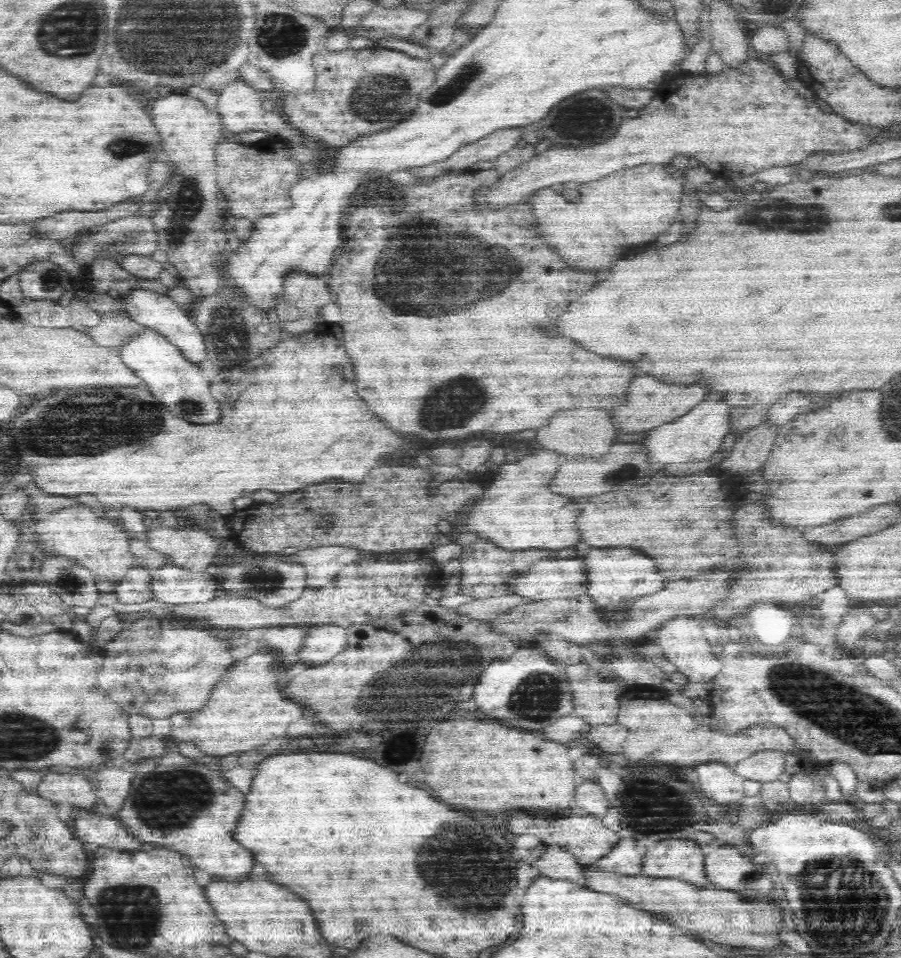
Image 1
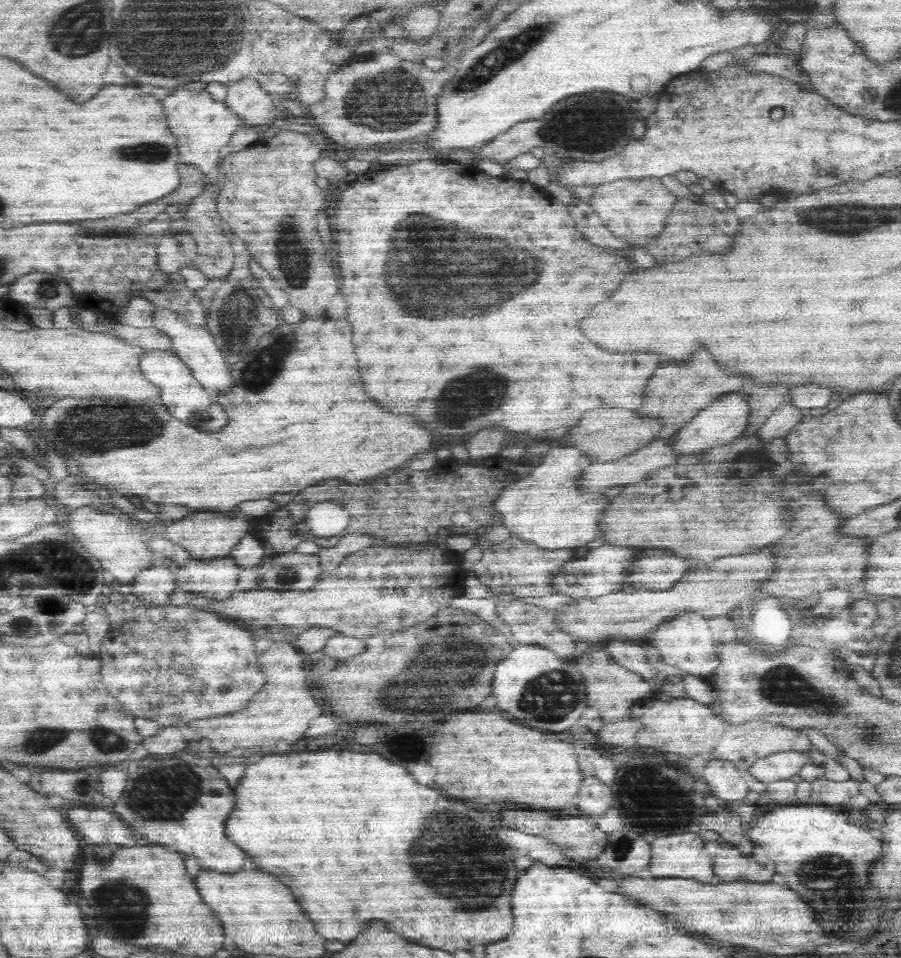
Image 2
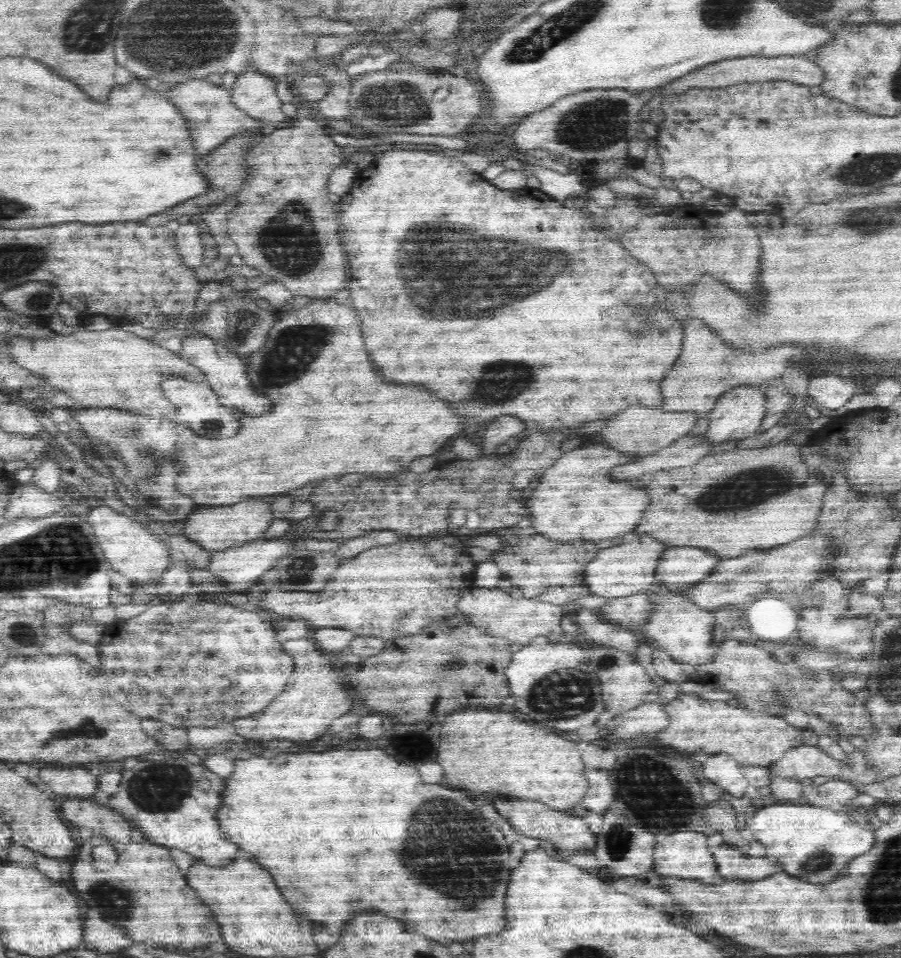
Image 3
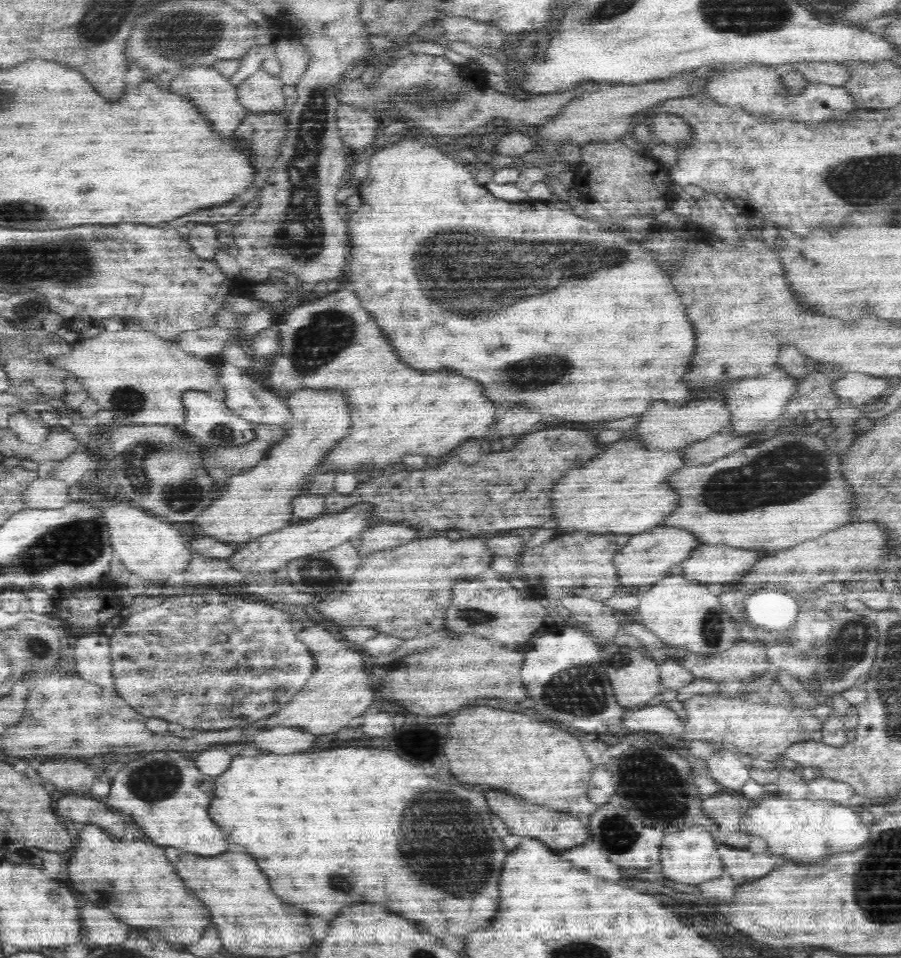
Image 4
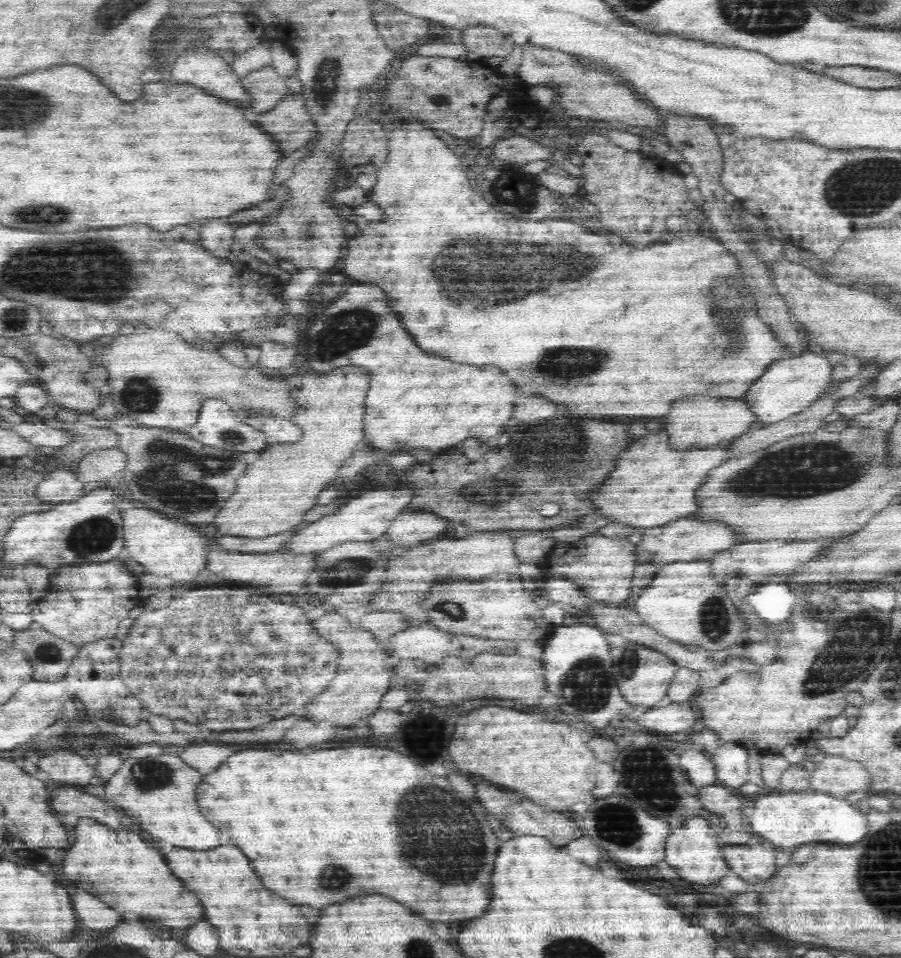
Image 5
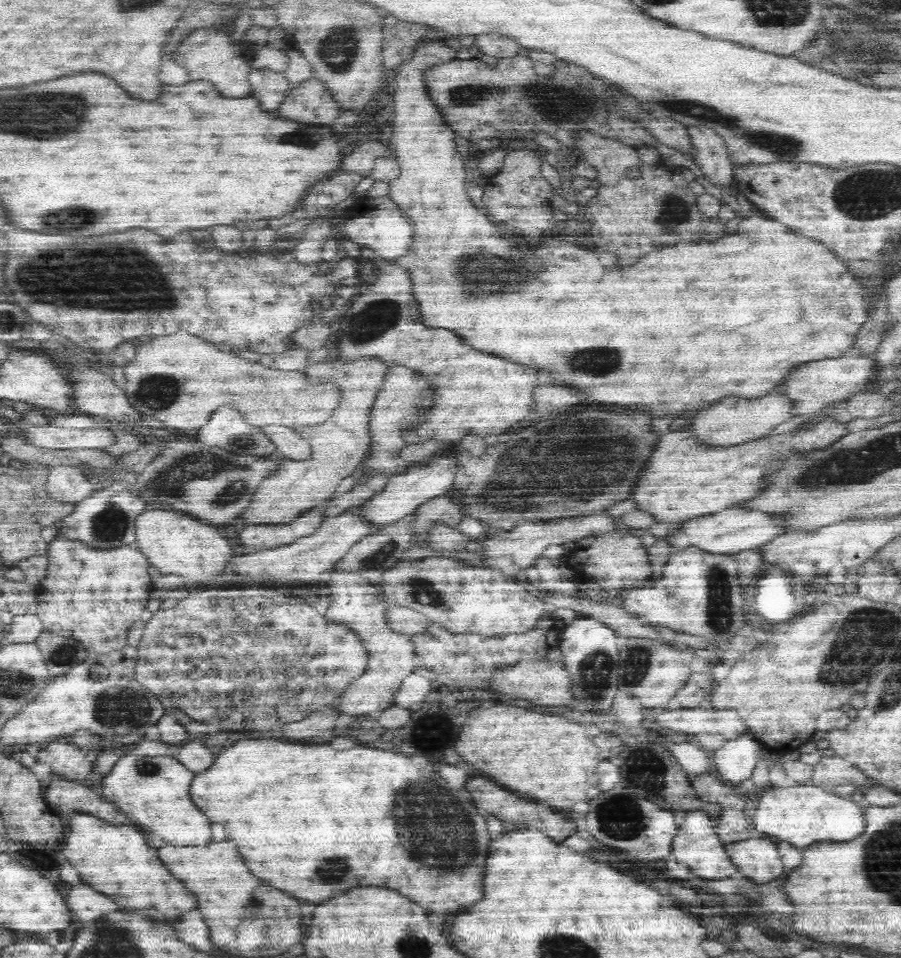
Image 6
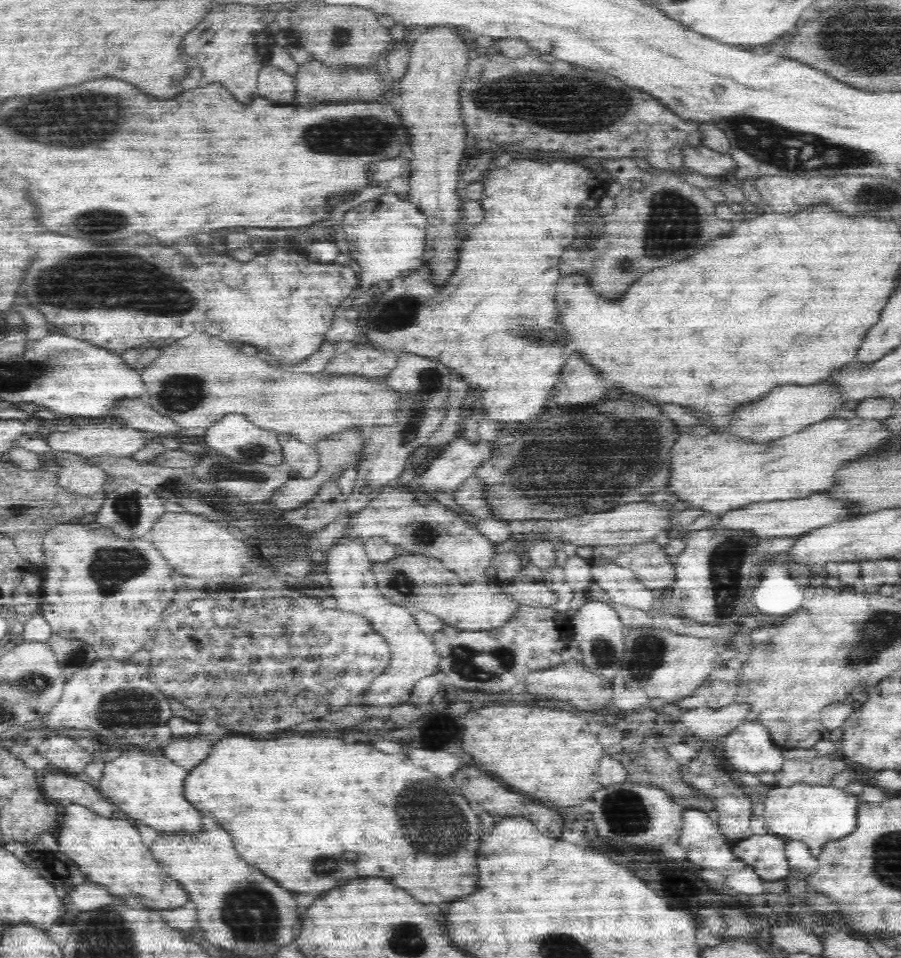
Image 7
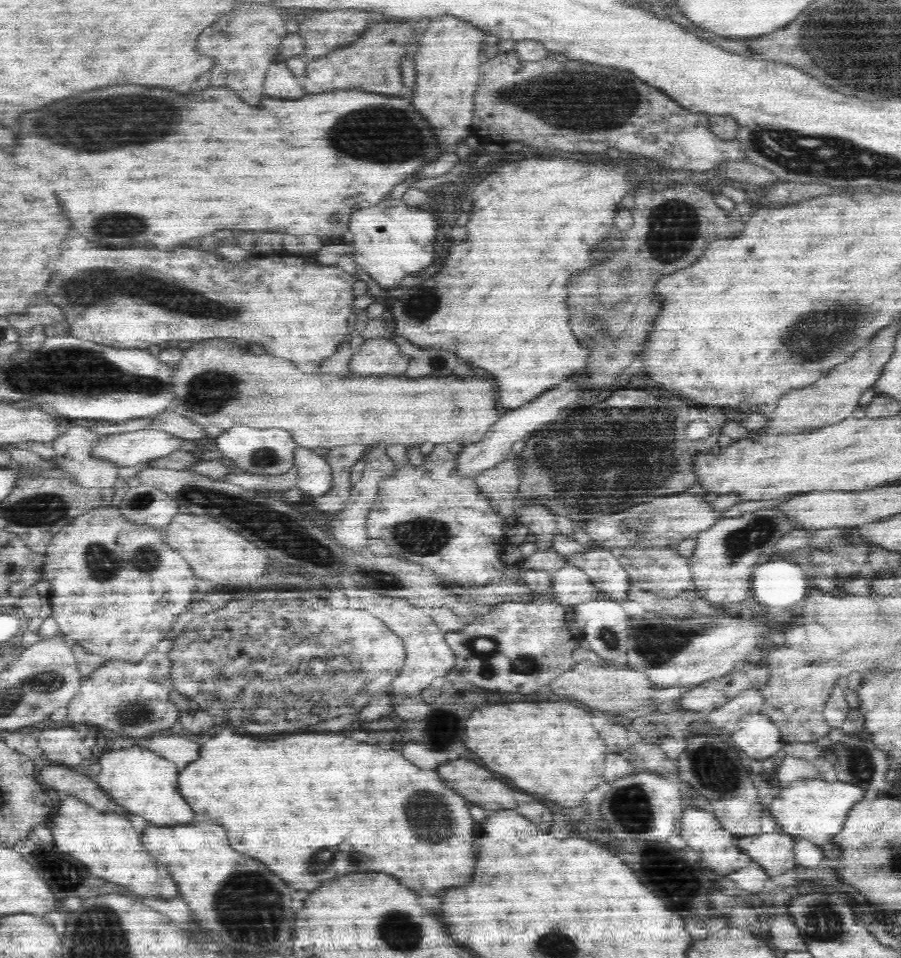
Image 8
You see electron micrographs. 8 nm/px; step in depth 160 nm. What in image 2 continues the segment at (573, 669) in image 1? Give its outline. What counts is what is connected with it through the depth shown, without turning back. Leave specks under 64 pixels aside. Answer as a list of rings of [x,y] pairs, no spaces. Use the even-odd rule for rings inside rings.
[[[594,652],[582,658],[576,658],[576,671],[580,673],[580,681],[584,683],[584,693],[588,706],[596,708],[600,712],[600,722],[618,722],[626,717],[626,712],[634,702],[644,698],[654,696],[652,692],[653,683],[642,680],[642,678],[624,668],[614,664],[608,658],[607,652]]]

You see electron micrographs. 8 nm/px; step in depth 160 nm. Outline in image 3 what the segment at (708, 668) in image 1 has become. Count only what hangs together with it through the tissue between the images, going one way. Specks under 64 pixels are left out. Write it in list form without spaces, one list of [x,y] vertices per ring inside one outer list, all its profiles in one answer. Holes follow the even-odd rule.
[[[666,597],[657,610],[658,612],[642,629],[674,663],[705,666],[714,660],[718,648],[726,640],[722,631],[716,626],[715,613],[706,612],[682,597]]]

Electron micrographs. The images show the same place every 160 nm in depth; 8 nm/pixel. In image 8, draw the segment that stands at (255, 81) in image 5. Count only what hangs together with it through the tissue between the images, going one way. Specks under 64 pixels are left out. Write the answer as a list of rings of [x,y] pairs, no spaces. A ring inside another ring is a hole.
[[[281,58],[267,66],[265,78],[262,92],[266,97],[302,98],[305,95],[299,85],[299,77],[288,70]]]

